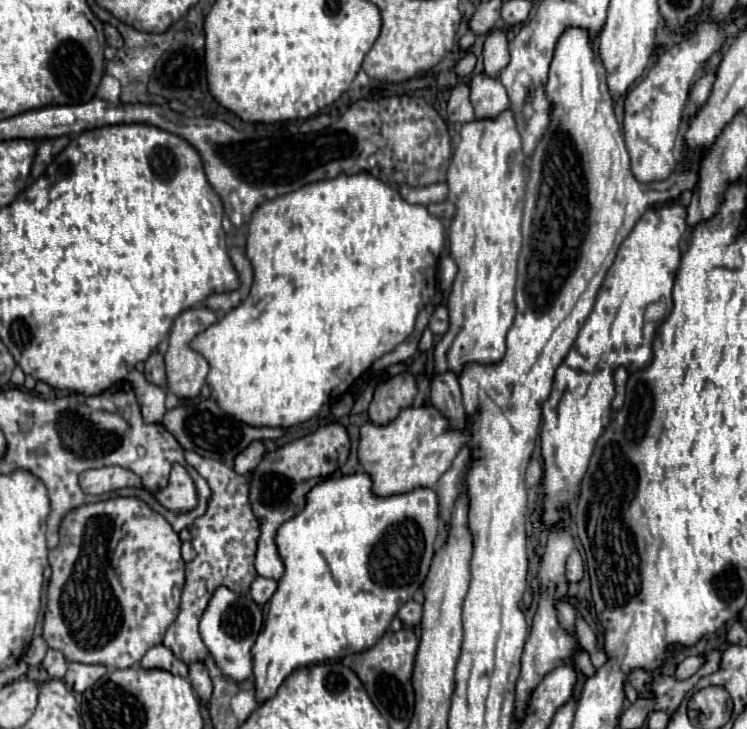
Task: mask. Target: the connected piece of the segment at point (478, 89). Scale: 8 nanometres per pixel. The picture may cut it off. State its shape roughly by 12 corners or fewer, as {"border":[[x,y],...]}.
{"border":[[478,74],[470,84],[476,120],[508,108],[498,78]]}

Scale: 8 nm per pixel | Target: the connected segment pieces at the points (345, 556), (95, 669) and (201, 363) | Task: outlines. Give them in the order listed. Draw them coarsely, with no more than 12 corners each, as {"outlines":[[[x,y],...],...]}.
{"outlines":[[[310,490],[250,650],[254,694],[372,648],[422,586],[438,496]],[[70,662],[64,682],[84,692],[106,672],[104,666]],[[206,306],[184,310],[164,356],[168,388],[182,400],[200,394],[208,362],[190,348],[218,320]]]}

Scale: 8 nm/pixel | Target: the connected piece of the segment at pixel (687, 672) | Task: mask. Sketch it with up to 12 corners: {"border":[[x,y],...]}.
{"border":[[688,656],[676,666],[676,680],[690,678],[702,656]]}

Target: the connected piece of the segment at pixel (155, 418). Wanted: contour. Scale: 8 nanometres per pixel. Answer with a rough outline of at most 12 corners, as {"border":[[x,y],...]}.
{"border":[[130,370],[130,384],[146,424],[164,418],[166,392],[144,374]]}

